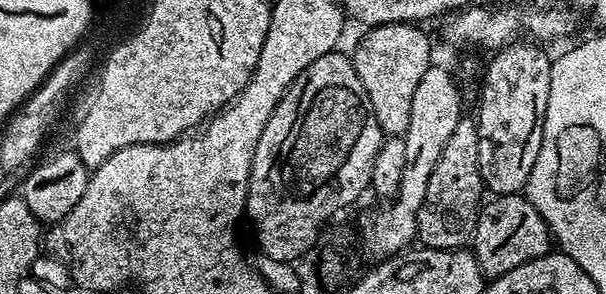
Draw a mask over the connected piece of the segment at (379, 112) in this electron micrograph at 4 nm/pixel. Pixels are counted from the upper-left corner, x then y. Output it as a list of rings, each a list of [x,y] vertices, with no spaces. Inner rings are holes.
[[[415,22],[401,24],[376,24],[368,27],[363,41],[353,51],[353,63],[365,94],[373,106],[373,114],[381,126],[384,137],[406,137],[409,118],[413,114],[413,93],[425,70],[432,67],[431,40]]]

